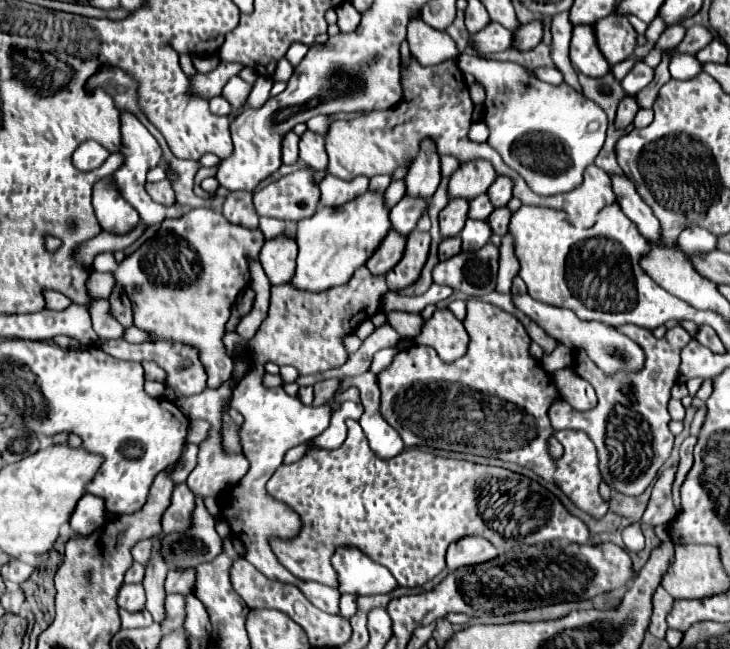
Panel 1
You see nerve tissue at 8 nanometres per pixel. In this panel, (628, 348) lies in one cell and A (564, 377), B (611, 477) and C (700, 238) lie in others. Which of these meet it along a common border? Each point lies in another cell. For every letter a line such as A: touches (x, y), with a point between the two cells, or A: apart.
A: apart
B: touches (618, 370)
C: apart

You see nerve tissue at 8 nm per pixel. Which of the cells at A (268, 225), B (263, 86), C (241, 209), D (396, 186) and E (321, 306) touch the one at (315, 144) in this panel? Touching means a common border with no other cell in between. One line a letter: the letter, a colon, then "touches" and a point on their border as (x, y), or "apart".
A: apart
B: apart
C: apart
D: apart
E: apart

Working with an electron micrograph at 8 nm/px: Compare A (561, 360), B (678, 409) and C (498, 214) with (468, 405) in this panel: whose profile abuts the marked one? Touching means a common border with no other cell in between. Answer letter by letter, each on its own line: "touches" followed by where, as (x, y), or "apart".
A: touches (544, 368)
B: apart
C: apart

